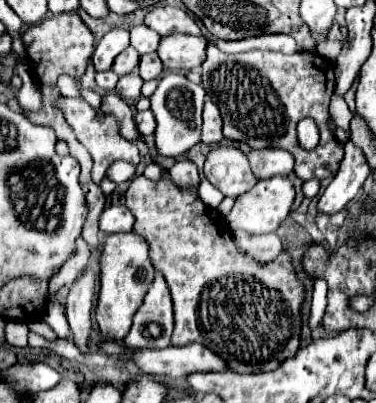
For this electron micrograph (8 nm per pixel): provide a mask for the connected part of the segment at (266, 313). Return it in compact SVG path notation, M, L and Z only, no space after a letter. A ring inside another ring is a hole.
M167 169L159 181L145 177L133 177L127 189L127 207L135 215L133 231L149 241L151 261L157 271L163 273L175 311L173 345L201 343L213 353L219 353L227 361L227 369L237 373L263 373L277 369L283 359L295 357L301 335L301 305L305 301L305 285L293 269L291 255L281 251L279 257L267 265L251 261L245 253L239 253L231 237L231 229L221 211L207 207L193 193L183 193L173 185Z

